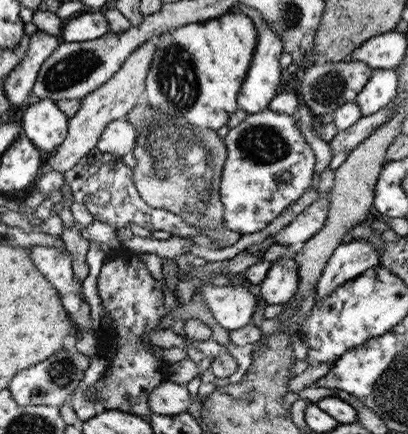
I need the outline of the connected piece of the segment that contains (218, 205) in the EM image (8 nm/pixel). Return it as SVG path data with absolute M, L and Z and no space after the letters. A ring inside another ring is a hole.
M144 98L126 116L138 134L136 135L136 147L134 147L134 158L138 165L133 168L133 171L134 187L139 191L140 198L149 207L164 209L178 215L194 229L200 228L203 231L201 234L207 235L211 243L216 243L212 249L222 249L234 245L240 239L241 233L226 228L223 223L224 207L219 197L219 188L227 149L216 130L212 128L198 130L182 117L174 117L174 115L166 114L160 108L153 108Z

